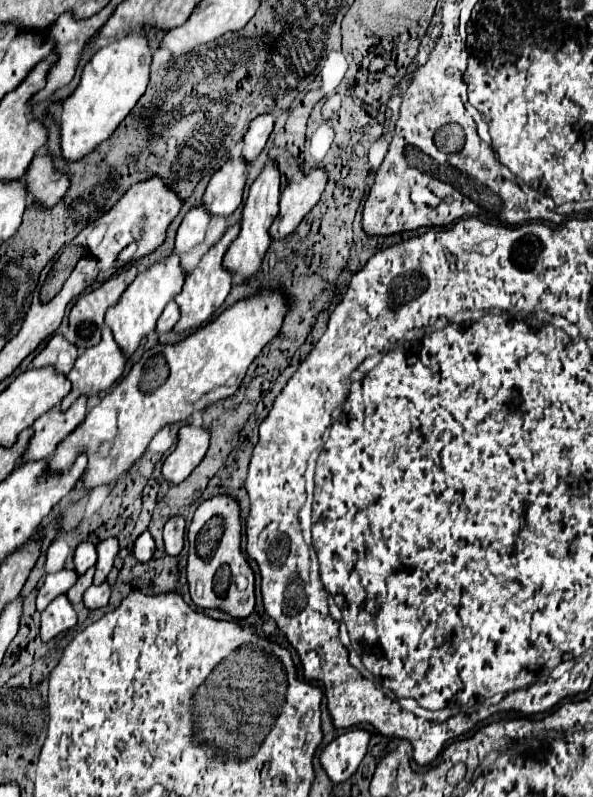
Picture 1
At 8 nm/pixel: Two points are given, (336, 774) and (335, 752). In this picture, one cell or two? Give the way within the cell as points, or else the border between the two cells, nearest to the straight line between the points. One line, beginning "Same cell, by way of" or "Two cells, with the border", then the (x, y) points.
Same cell, by way of (335, 763)

